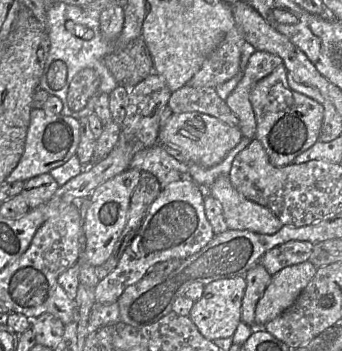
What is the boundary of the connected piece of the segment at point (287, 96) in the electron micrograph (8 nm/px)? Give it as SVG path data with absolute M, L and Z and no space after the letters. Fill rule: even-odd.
M282 64L253 86L250 101L256 117L256 138L263 145L273 165L283 167L293 163L298 155L313 146L319 140L324 108L318 101L293 90L289 86L287 70Z

